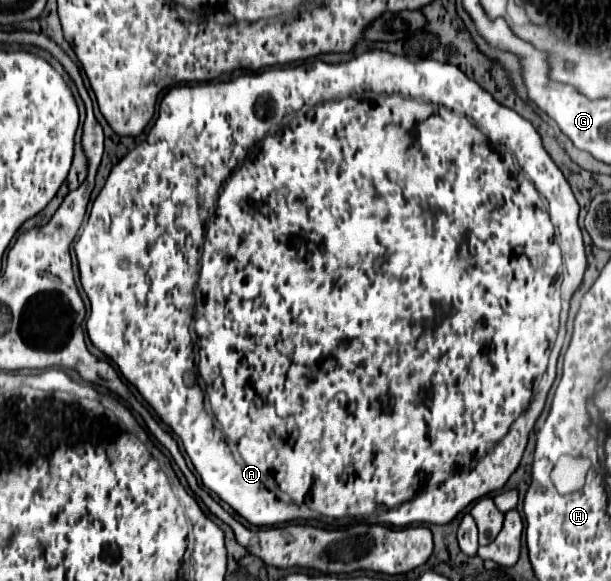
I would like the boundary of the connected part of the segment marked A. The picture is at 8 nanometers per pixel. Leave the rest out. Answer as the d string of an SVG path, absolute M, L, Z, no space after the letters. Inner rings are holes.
M370 50L370 52L364 52L360 56L354 56L348 62L338 62L338 64L308 60L308 62L302 62L298 66L292 66L292 68L268 68L268 70L260 70L260 72L242 74L238 78L224 80L224 82L174 86L164 94L164 98L160 102L158 118L156 118L154 126L150 128L146 140L140 142L134 150L130 150L112 168L104 188L100 190L100 194L96 196L96 200L92 204L88 224L82 226L80 238L74 244L74 252L78 256L78 266L80 266L82 288L88 294L90 306L92 306L90 316L86 320L88 338L94 342L94 346L100 352L104 352L120 368L122 376L138 388L138 392L156 410L156 414L162 418L162 422L166 422L174 430L174 434L182 440L184 450L190 456L196 472L200 474L202 484L208 490L212 490L214 494L218 494L220 500L224 500L228 506L232 506L232 510L238 512L242 518L246 518L252 526L274 526L274 524L282 524L282 522L288 522L288 520L294 520L294 518L316 518L316 512L322 514L322 516L328 516L328 518L346 518L348 516L348 518L356 518L356 520L370 520L370 522L374 520L374 524L392 524L392 526L398 526L398 528L404 528L404 526L410 526L410 524L448 524L472 500L478 500L478 498L486 496L488 492L500 490L506 484L510 474L518 468L522 454L524 454L524 448L526 448L526 442L528 442L528 434L530 434L536 418L540 416L544 409L548 392L556 378L557 360L565 342L565 340L558 340L560 328L562 328L562 339L565 338L567 332L566 324L562 324L562 288L564 288L564 300L568 300L572 296L572 292L580 286L587 266L583 236L580 228L578 228L578 210L580 210L578 202L576 202L566 178L562 176L560 168L552 162L552 158L544 150L540 134L536 132L536 128L528 120L524 120L520 114L516 114L514 110L498 104L486 90L482 90L472 78L468 78L454 64L446 64L446 62L438 62L438 60L412 62L404 56L396 56L396 54L390 54L390 52L384 52L384 50ZM194 342L200 348L198 350L198 354L200 354L200 360L198 360L198 382L200 382L200 386L196 383L196 369L192 368L192 362L194 362L192 344Z

